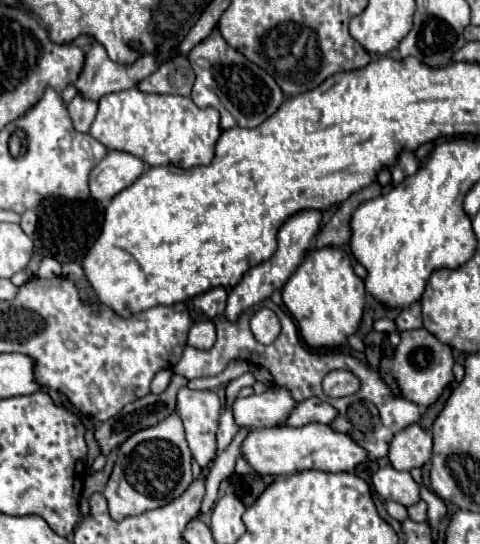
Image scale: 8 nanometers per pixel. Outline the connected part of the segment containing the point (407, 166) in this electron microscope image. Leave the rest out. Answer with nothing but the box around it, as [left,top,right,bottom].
[392,152,418,186]

